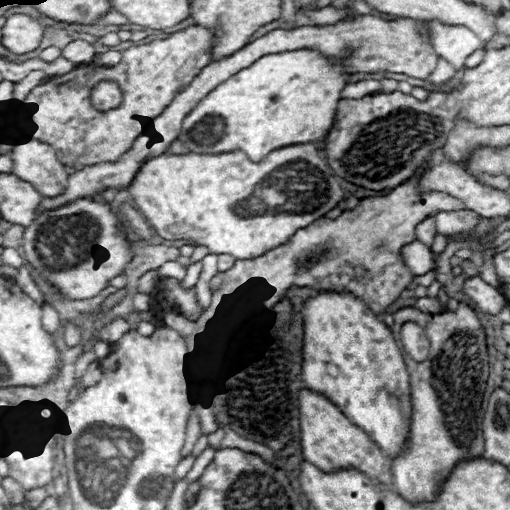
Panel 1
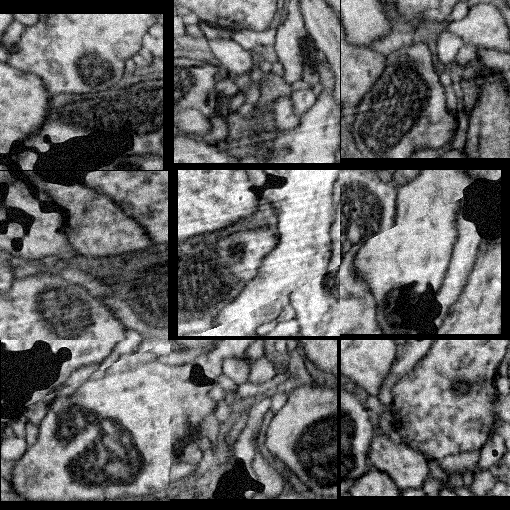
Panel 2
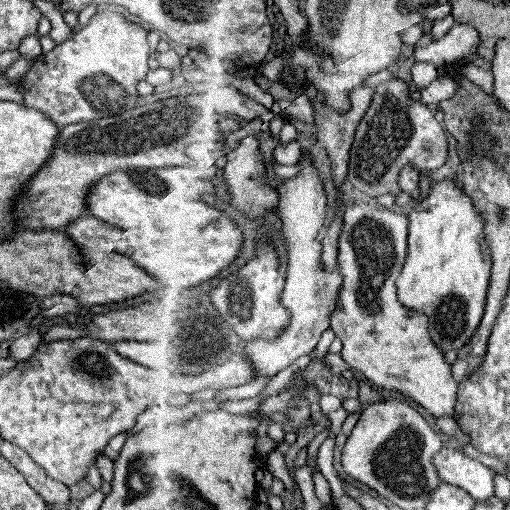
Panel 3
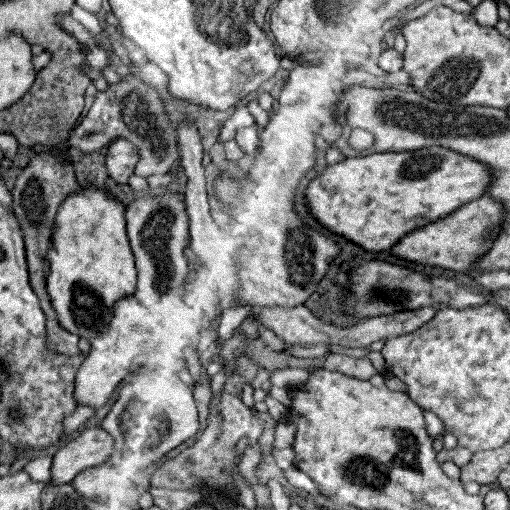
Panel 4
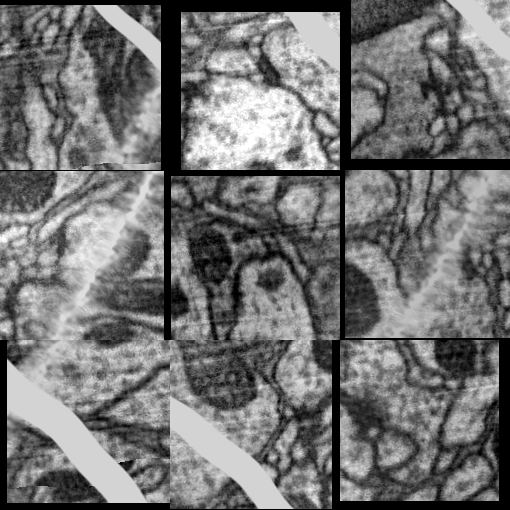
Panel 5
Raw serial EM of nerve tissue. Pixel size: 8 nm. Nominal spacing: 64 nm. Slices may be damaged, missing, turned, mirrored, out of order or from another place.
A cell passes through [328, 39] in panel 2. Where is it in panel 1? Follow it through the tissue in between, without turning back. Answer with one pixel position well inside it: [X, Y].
[443, 176]

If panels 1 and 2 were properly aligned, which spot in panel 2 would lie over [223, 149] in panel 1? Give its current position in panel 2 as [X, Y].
[380, 289]

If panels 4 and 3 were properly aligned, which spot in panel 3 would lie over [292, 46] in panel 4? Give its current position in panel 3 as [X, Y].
[255, 56]

